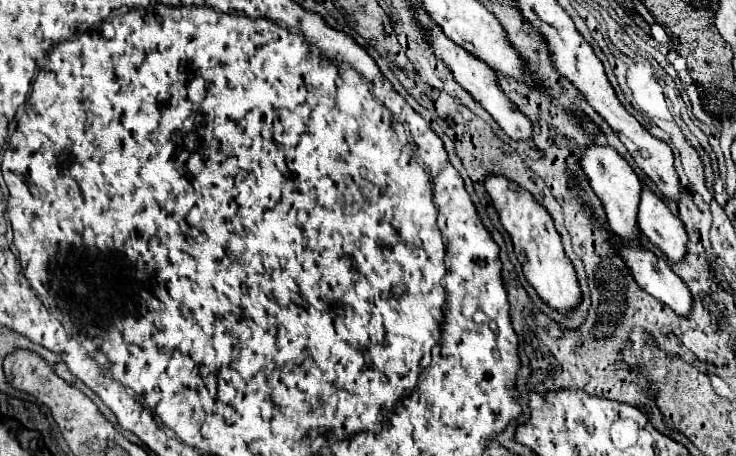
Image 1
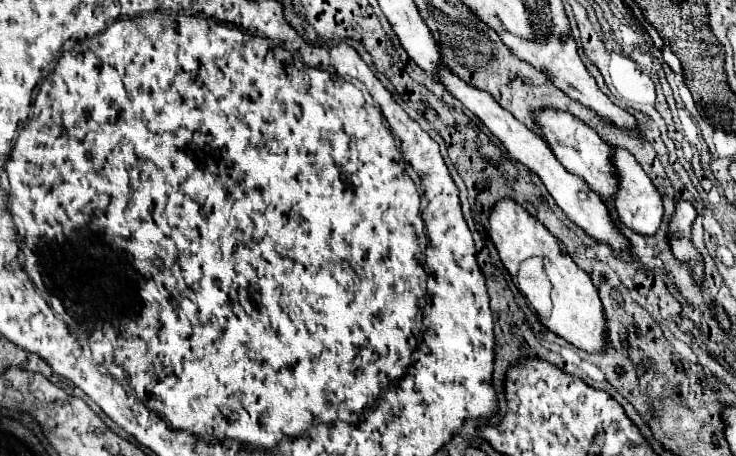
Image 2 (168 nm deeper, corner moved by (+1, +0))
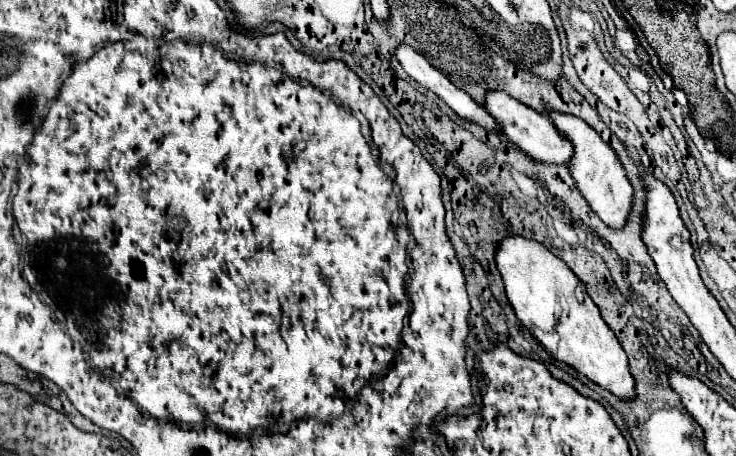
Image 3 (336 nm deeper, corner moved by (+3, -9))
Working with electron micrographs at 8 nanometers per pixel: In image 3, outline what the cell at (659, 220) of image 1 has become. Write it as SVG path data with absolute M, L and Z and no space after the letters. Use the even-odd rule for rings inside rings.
M552 108L546 110L546 116L552 120L552 124L556 124L556 128L560 128L560 132L574 148L572 160L568 162L568 170L572 180L576 182L578 192L586 198L592 212L596 212L604 224L612 228L622 228L626 224L630 204L632 204L632 186L614 150L598 136L598 132L594 132L588 124L584 124L584 120L556 112Z

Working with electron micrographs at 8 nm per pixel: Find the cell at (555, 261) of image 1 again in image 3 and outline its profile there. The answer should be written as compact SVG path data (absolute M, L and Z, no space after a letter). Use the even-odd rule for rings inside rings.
M510 236L504 242L500 242L496 264L506 286L508 302L514 308L518 320L528 330L532 330L532 326L538 326L544 332L554 330L560 336L558 354L556 354L560 362L572 366L588 380L612 392L620 400L636 398L634 378L628 370L628 360L624 356L624 350L620 348L616 336L610 332L608 324L604 324L600 310L596 308L592 298L584 292L584 284L580 284L576 274L558 256L554 256L548 248L544 248L534 240L528 240L522 236ZM578 286L580 286L580 292L576 292ZM558 304L561 307L561 317L557 323L558 326L552 322L552 330L550 330L542 314L546 314L546 318L556 320Z

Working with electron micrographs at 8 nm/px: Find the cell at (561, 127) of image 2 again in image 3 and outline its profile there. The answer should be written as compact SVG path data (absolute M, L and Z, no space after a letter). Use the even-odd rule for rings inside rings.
M488 90L484 96L484 110L496 120L500 132L514 142L522 152L530 154L536 160L542 162L552 162L552 164L568 164L572 158L572 146L568 144L566 138L562 138L558 134L558 130L554 128L554 124L550 122L548 116L524 106L522 102L514 100L512 96L508 96L506 92L500 90Z

